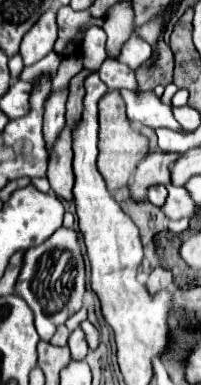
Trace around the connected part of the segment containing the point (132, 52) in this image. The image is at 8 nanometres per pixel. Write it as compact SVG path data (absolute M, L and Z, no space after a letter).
M132 33L132 37L126 41L126 45L122 47L122 53L118 57L118 61L126 63L130 69L136 69L140 63L144 63L148 57L152 55L152 47L148 43L144 43L136 33Z

